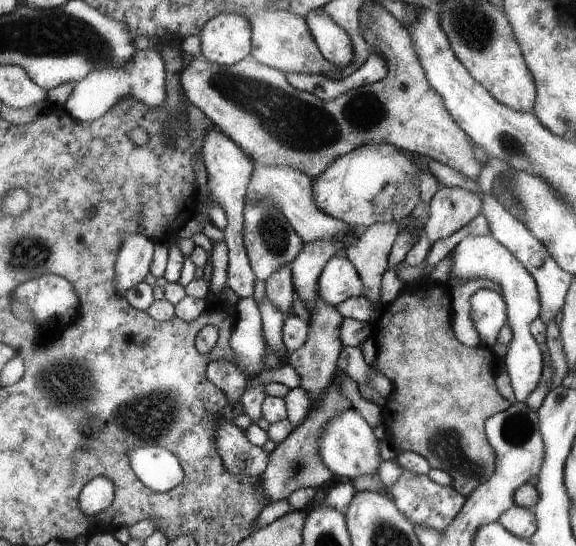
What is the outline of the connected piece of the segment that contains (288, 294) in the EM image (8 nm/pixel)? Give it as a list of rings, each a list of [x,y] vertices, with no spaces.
[[[289,263],[279,271],[271,273],[271,277],[267,278],[264,283],[264,297],[279,310],[284,320],[292,314],[292,303],[294,300],[294,291],[291,283],[291,272]]]

